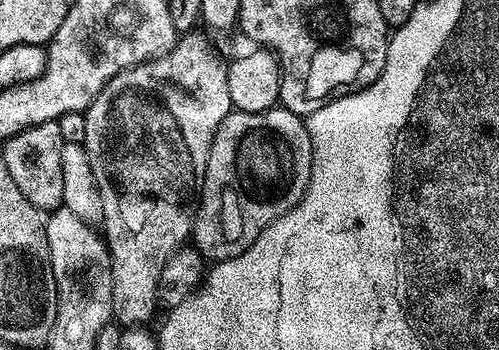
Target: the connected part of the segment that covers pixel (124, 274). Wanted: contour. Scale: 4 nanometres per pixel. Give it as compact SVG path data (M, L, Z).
M190 31L178 36L177 44L169 52L154 57L152 61L138 61L128 69L118 71L84 112L87 123L84 146L91 163L91 171L95 175L95 183L99 187L99 195L103 199L103 236L105 244L109 247L109 258L113 261L113 317L125 327L144 326L149 323L145 321L151 320L153 312L159 309L157 288L159 275L163 272L163 263L167 263L169 256L190 240L193 232L193 214L197 212L197 202L201 199L201 188L207 171L207 159L213 136L221 126L223 118L233 109L231 95L227 91L229 66L226 58L221 58L213 50L212 43L203 34L197 32Z

